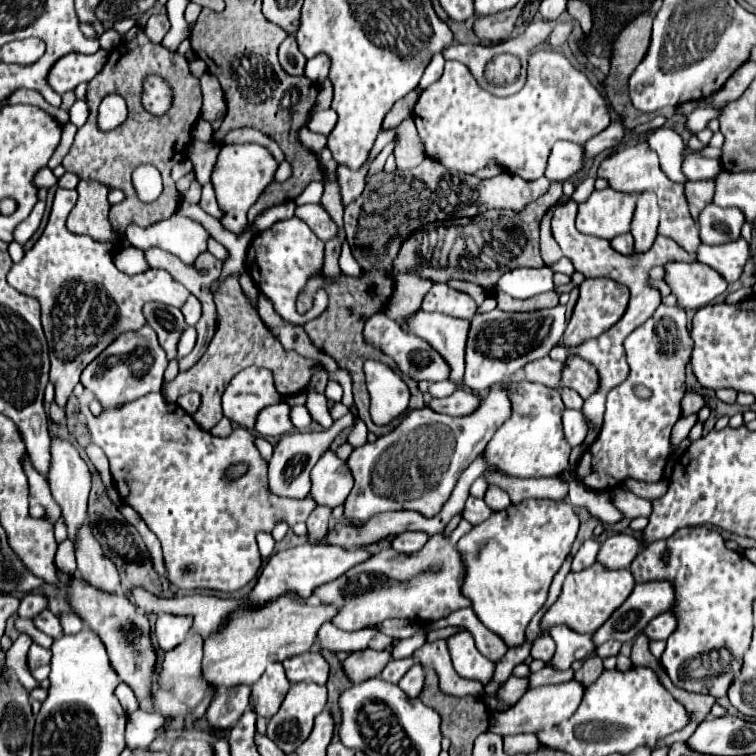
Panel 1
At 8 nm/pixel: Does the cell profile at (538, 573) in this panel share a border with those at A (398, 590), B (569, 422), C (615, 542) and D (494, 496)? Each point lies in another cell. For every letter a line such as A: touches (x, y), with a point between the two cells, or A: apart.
A: touches (463, 563)
B: apart
C: apart
D: touches (503, 508)

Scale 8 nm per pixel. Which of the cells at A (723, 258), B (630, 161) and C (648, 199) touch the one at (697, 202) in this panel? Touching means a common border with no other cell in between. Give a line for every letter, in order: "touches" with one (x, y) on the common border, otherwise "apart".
A: apart
B: touches (687, 204)
C: apart

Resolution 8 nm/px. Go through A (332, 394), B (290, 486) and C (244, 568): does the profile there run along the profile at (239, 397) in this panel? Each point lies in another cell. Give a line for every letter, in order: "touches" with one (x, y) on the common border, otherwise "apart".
A: apart
B: apart
C: touches (244, 427)

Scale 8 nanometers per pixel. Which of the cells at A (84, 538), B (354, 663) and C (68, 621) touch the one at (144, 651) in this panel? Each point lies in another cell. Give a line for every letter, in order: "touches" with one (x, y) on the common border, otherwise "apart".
A: touches (95, 587)
B: apart
C: touches (80, 618)

